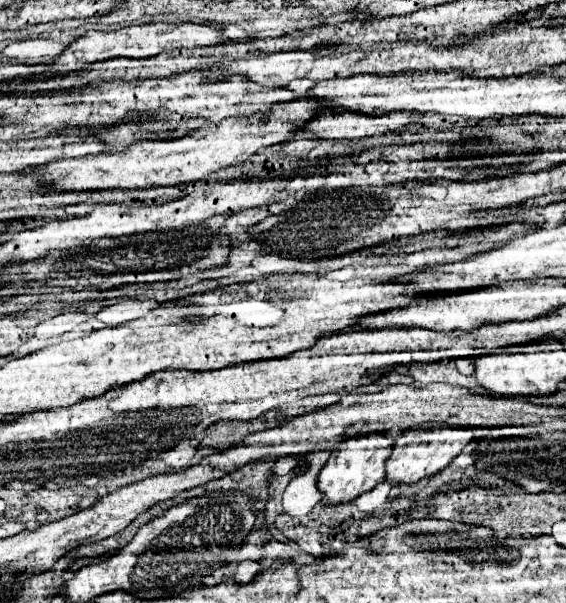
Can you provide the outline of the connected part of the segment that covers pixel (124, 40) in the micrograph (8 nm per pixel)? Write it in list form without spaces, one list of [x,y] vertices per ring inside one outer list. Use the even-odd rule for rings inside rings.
[[[146,23],[146,25],[130,25],[122,27],[118,31],[90,31],[84,37],[76,39],[62,55],[54,59],[50,65],[52,75],[66,75],[70,71],[84,69],[86,63],[106,61],[112,57],[132,57],[132,59],[146,59],[160,55],[164,51],[180,49],[180,47],[206,47],[206,45],[218,45],[228,43],[230,39],[222,35],[218,27],[202,25],[202,23]]]

